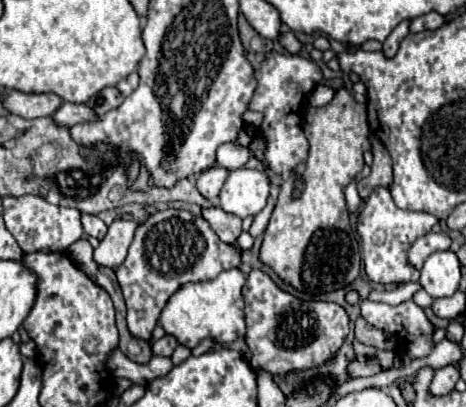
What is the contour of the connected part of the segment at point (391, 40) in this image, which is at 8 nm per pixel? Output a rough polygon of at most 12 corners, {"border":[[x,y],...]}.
{"border":[[408,19],[386,37],[384,55],[394,57],[408,35]]}

